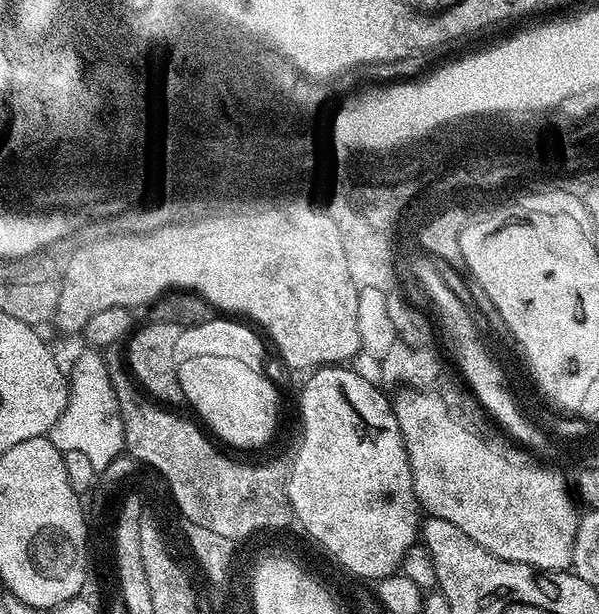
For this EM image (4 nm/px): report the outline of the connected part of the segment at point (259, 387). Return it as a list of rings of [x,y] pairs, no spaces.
[[[197,357],[197,361],[189,361],[185,369],[177,369],[177,374],[188,408],[193,408],[201,416],[200,424],[218,442],[226,441],[233,449],[257,449],[272,439],[273,432],[277,429],[279,389],[276,384],[265,385],[265,381],[261,381],[261,377],[257,377],[255,373],[249,373],[245,365],[237,365],[237,361],[221,361],[221,357]]]

